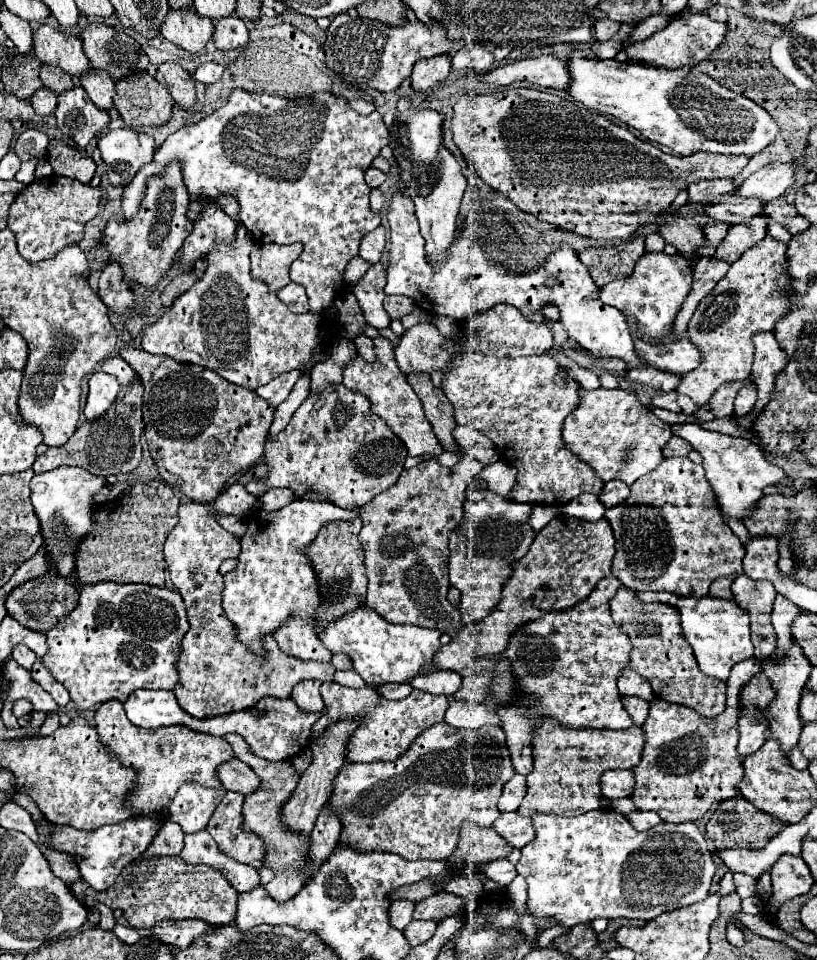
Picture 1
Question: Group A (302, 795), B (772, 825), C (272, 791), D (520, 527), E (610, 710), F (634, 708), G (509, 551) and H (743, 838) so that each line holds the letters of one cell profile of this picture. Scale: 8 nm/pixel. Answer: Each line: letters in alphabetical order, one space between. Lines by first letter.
A
B H
C
D G
E
F

